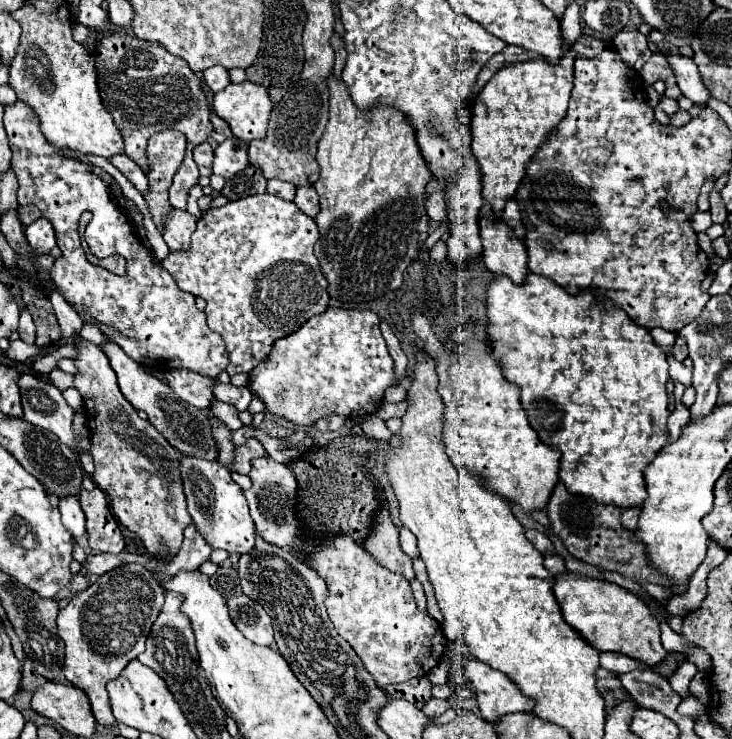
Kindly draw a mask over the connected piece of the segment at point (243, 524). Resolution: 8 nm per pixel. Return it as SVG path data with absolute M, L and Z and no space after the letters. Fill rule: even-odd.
M181 459L181 479L183 479L183 489L187 495L187 509L193 517L193 525L201 533L201 537L209 543L213 549L225 549L229 555L245 555L253 551L255 547L255 527L253 519L249 515L249 507L245 503L245 497L241 495L241 489L231 481L231 473L221 465L221 463L209 463L205 459Z

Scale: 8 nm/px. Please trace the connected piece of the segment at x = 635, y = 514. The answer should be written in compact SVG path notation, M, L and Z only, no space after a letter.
M631 507L631 509L623 511L623 523L625 523L625 527L629 527L629 531L637 529L639 513L641 513L641 507Z

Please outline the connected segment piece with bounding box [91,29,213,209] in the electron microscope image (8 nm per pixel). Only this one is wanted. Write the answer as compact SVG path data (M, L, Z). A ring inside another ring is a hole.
M111 29L95 33L95 51L91 53L97 69L97 87L105 109L113 115L123 139L125 153L131 157L147 175L149 161L145 155L147 139L163 129L179 129L187 135L187 155L169 187L169 203L175 209L187 207L189 189L197 185L199 171L193 161L193 149L203 143L213 125L209 121L209 105L201 91L201 79L189 71L189 65L169 53L163 45L137 39L123 29Z

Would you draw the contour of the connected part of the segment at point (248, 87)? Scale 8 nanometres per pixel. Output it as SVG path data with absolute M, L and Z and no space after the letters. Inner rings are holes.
M243 81L229 83L223 91L215 93L213 109L221 119L229 123L237 139L249 143L253 139L265 139L273 103L265 87Z

